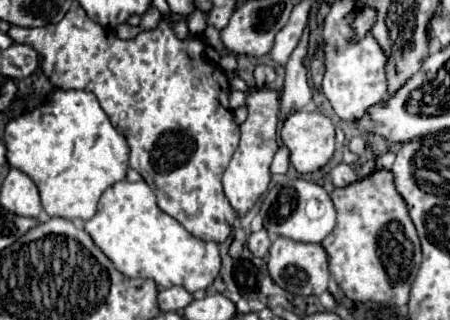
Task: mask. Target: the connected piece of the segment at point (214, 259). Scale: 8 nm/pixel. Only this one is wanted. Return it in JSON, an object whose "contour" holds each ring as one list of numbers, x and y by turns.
{"contour":[[125,179,125,181,115,183,113,187,109,187,99,199,99,209,97,209,95,217,85,221,85,231,91,235,95,245,113,261,113,265,119,273,123,273,125,277,131,277,131,279,135,279,135,277,153,279,163,289,173,287,173,285,181,285,189,293,203,291,215,281,215,277,221,269,217,243,201,241,197,237,193,237,187,229,183,229,183,225,177,219,163,213,157,207,157,199,155,199,153,189,145,181,131,183]]}

